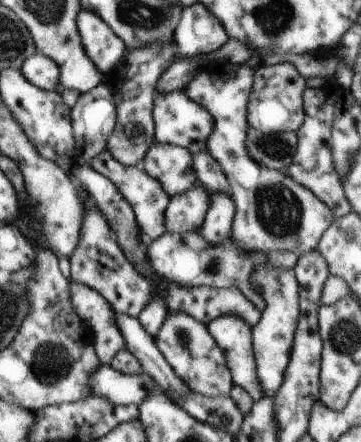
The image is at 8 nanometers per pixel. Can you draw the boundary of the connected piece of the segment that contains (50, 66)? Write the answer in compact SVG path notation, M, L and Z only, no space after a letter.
M37 52L25 60L20 70L29 82L41 90L61 89L60 66L50 56Z

